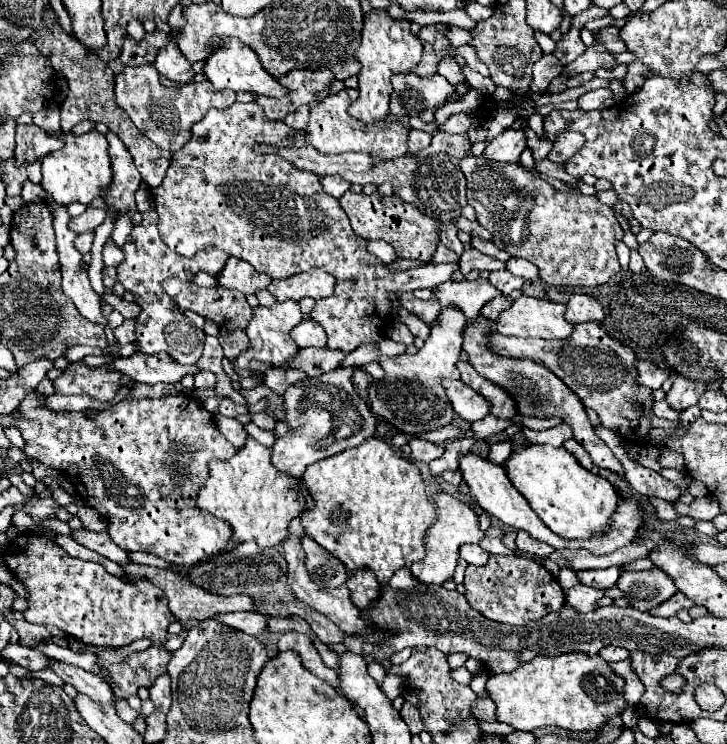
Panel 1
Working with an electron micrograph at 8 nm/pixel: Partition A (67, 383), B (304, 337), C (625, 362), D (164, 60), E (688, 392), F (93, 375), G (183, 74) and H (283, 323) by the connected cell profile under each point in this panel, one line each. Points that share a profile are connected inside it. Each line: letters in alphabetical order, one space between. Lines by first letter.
A F
B
C
D G
E
H

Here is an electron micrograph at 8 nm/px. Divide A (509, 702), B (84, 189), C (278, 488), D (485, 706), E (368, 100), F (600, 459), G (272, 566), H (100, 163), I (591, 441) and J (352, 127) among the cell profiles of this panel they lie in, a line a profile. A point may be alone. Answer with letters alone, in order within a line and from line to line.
A
B H
C
D
E
F I
G
J

